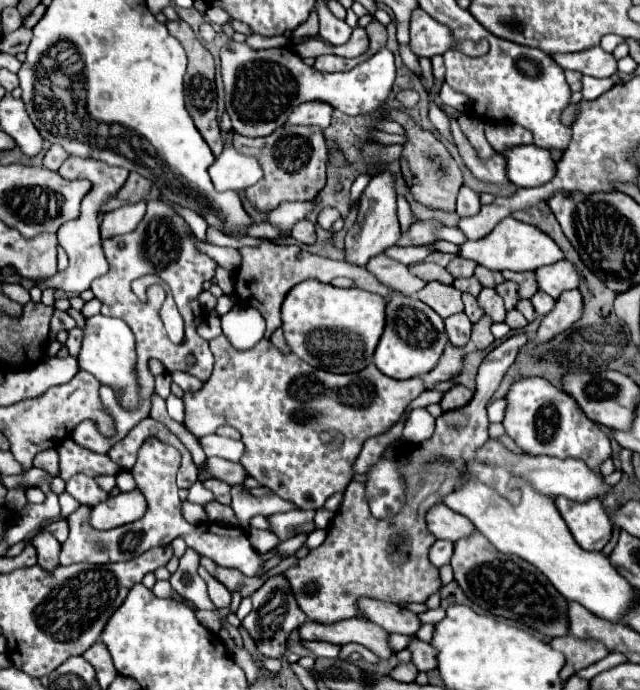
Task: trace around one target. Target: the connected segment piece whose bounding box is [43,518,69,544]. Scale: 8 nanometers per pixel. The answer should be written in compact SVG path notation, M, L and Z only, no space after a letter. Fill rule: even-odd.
M59 518L57 522L53 522L53 524L49 524L47 528L43 528L43 532L51 532L61 544L67 540L67 536L69 536L69 524L67 524L67 520L65 518Z

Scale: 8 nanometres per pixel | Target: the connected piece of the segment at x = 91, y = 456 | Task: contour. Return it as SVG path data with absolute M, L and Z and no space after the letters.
M71 438L63 440L63 444L59 446L59 454L61 454L59 478L63 478L65 482L77 472L83 472L87 476L101 476L101 474L117 476L121 472L119 464L115 464L107 454L97 454L89 448L83 448Z

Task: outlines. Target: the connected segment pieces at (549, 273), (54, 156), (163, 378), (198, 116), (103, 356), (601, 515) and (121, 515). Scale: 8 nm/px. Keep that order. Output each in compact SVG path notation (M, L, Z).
M567 260L543 266L543 268L535 270L535 274L537 274L539 288L555 300L559 298L561 292L573 290L573 288L579 286L579 276L577 276L573 264L567 262Z
M53 144L53 146L47 150L45 158L43 158L43 166L45 166L45 168L51 168L51 170L59 170L61 164L63 164L67 158L69 158L69 154L67 154L63 148L59 148L59 144Z
M161 374L155 378L155 392L161 396L161 398L167 398L171 394L171 376L169 374Z
M167 20L165 26L167 26L169 34L175 36L181 42L181 46L185 48L185 54L187 54L187 72L185 72L185 104L187 104L187 110L189 110L197 130L201 132L201 136L209 144L209 148L213 150L213 154L219 156L221 150L223 150L223 142L221 142L219 118L217 118L217 92L215 92L215 62L213 62L213 56L197 40L195 32L187 26L187 22Z
M95 314L87 318L83 328L83 342L79 352L79 368L97 376L101 384L107 384L121 392L121 402L125 408L135 408L137 404L137 382L135 382L135 338L123 320Z
M559 496L555 498L555 504L563 520L567 522L573 538L583 550L601 552L605 548L613 534L613 522L609 520L599 500L575 502Z
M139 490L109 496L107 500L99 502L91 508L89 524L95 530L111 530L129 522L135 522L147 510L147 502Z

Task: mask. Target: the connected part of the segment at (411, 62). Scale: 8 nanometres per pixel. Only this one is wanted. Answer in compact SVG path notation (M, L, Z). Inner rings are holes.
M399 45L399 53L403 63L413 72L421 75L421 67L418 63L418 57L409 49L409 45Z

